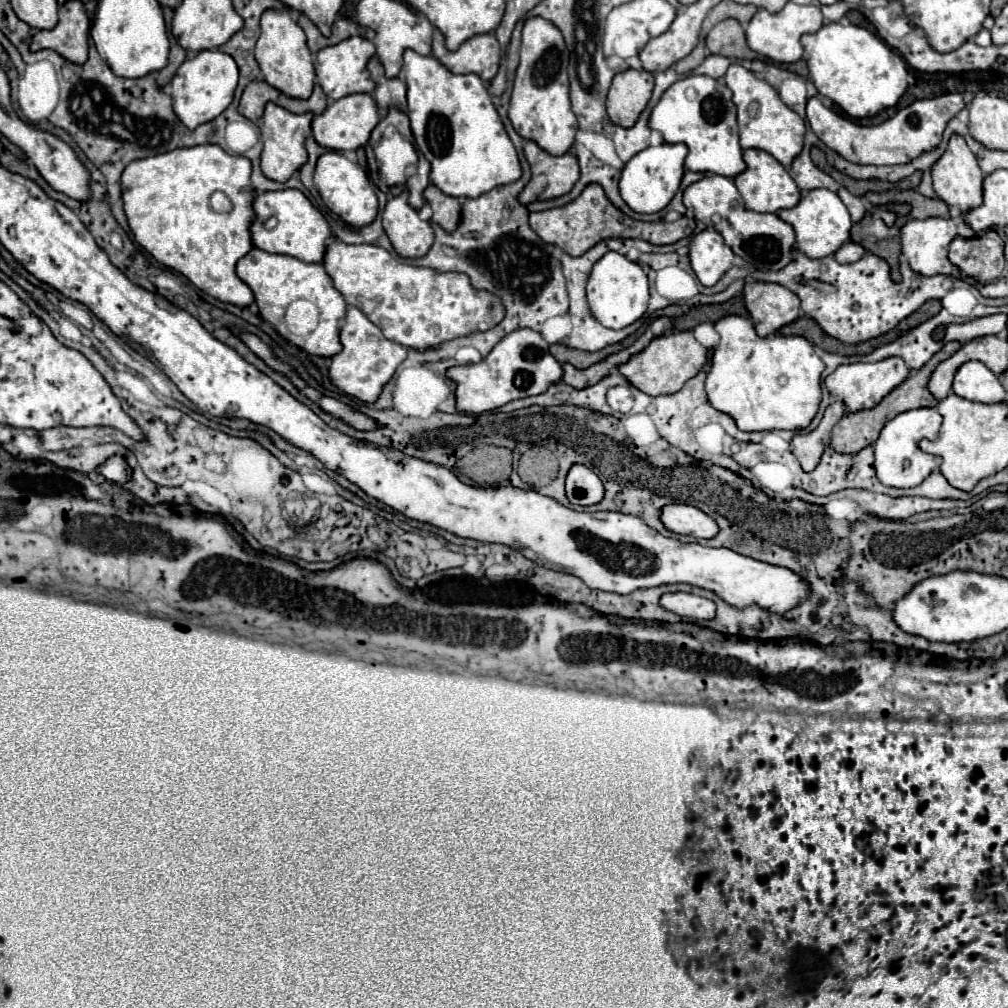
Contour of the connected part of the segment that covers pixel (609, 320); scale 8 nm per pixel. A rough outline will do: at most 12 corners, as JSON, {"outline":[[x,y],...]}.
{"outline":[[609,251],[587,283],[591,313],[623,329],[647,311],[647,273]]}

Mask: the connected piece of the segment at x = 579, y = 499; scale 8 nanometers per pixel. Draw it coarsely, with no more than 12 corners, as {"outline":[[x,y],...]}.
{"outline":[[585,465],[567,473],[567,497],[575,505],[603,499],[601,479]]}

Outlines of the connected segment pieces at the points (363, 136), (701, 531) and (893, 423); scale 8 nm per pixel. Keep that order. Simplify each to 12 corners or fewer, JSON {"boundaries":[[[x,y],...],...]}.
{"boundaries":[[[367,93],[333,101],[313,117],[319,145],[363,147],[379,113]],[[691,505],[663,509],[661,521],[679,535],[713,539],[719,525]],[[935,407],[899,413],[873,443],[883,485],[915,487],[941,465]]]}

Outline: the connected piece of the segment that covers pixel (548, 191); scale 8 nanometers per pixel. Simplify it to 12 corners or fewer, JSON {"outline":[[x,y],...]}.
{"outline":[[523,151],[531,181],[521,203],[561,197],[579,181],[575,155],[549,155]]}

